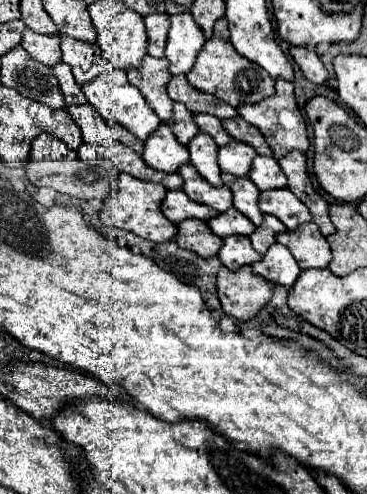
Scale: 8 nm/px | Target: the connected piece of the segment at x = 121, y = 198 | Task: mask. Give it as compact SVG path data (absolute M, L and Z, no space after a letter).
M119 173L117 177L117 187L115 191L107 197L103 211L99 213L99 219L107 225L107 227L119 227L125 231L131 231L143 239L149 239L153 243L163 243L163 241L171 241L177 235L177 225L171 223L163 213L161 213L161 201L163 201L163 193L167 193L167 189L159 183L151 183L151 181L139 181L127 173Z

